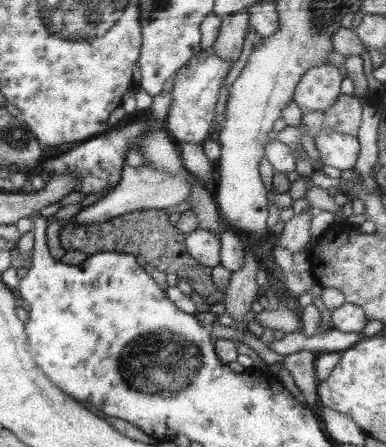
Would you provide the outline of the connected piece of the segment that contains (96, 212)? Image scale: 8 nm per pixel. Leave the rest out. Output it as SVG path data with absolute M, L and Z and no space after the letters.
M129 148L124 152L124 164L120 171L120 181L108 190L107 194L101 199L78 210L74 216L68 219L70 223L99 223L105 220L118 217L122 213L131 213L132 211L143 211L144 209L166 210L168 206L176 206L186 200L192 192L192 183L180 175L172 175L152 167L139 165L130 167L126 163L126 154Z

